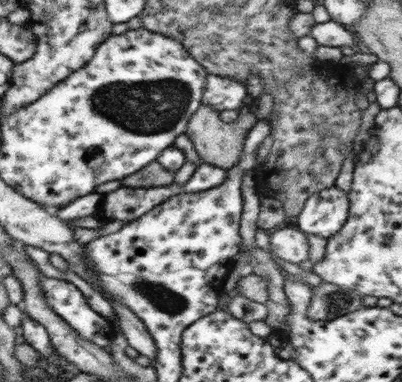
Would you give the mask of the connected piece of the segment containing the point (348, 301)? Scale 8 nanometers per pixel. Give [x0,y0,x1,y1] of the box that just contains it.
[308,282,364,321]

